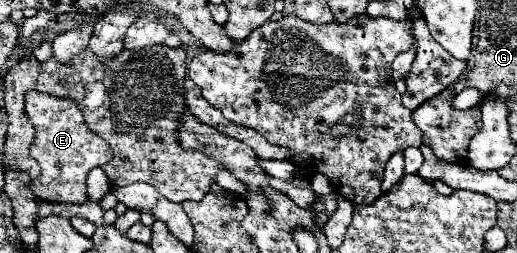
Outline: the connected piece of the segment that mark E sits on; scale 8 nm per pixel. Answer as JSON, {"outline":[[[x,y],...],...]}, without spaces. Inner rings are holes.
{"outline":[[[41,91],[25,93],[25,113],[35,125],[35,141],[31,145],[31,157],[37,159],[41,175],[31,181],[31,191],[41,201],[55,203],[83,203],[87,199],[87,175],[91,169],[107,163],[113,153],[111,147],[89,131],[79,107],[69,99],[57,99]]]}

